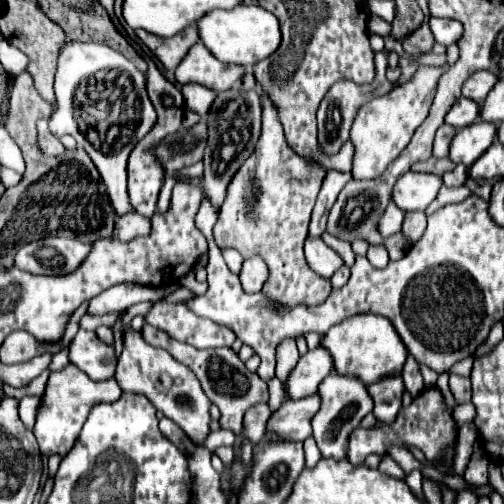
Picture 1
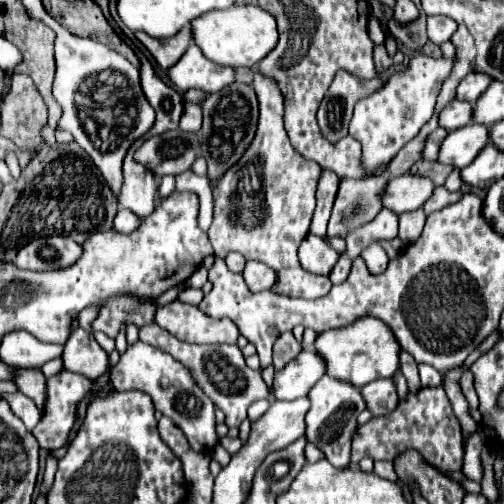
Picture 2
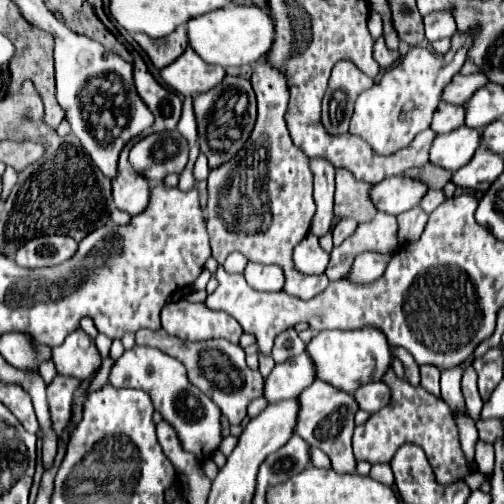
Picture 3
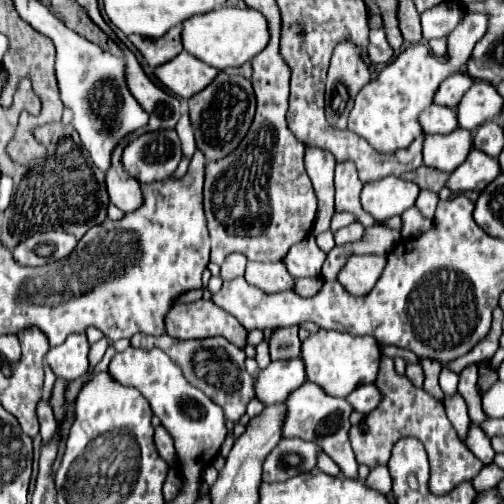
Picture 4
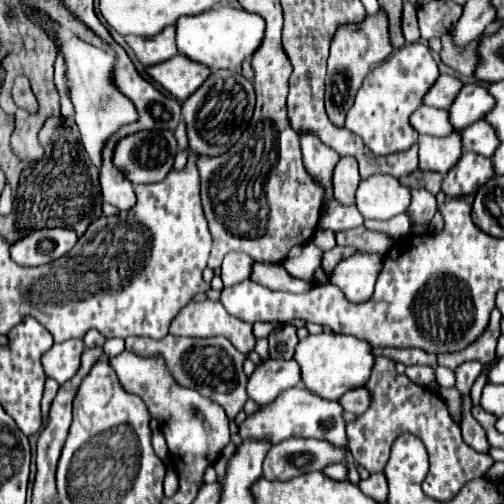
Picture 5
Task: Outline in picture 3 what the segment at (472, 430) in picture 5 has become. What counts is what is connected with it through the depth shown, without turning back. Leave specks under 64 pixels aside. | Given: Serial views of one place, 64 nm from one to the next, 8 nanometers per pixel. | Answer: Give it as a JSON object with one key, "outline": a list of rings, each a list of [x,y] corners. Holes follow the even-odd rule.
{"outline":[[[478,442],[476,444],[476,464],[478,464],[478,472],[482,472],[484,476],[492,476],[492,468],[494,468],[494,448],[490,444]]]}

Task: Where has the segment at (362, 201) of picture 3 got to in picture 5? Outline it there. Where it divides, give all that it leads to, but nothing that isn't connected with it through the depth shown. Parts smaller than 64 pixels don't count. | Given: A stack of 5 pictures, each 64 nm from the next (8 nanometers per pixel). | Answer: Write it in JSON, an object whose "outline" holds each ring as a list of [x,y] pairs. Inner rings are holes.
{"outline":[[[352,156],[340,158],[340,162],[336,164],[336,172],[334,172],[334,198],[342,206],[354,206],[356,188],[358,188],[356,158]],[[406,213],[398,214],[387,221],[364,220],[368,230],[378,230],[394,237],[406,237],[411,233],[411,223]]]}

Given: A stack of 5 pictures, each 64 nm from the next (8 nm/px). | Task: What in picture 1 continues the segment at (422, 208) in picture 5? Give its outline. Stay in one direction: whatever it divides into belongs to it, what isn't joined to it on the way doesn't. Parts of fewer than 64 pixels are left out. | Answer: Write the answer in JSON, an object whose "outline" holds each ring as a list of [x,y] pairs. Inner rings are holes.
{"outline":[[[442,186],[440,192],[438,192],[438,196],[434,198],[434,202],[426,208],[426,214],[436,212],[438,208],[442,208],[442,206],[446,206],[446,204],[450,204],[450,202],[462,202],[462,200],[466,200],[470,194],[472,194],[472,192],[470,192],[470,188],[466,188],[466,186],[460,186],[460,188]]]}

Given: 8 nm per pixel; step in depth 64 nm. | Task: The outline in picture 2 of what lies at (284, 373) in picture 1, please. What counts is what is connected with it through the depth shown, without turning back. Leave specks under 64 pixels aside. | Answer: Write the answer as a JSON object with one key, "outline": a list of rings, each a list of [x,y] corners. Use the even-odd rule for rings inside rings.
{"outline":[[[292,332],[282,334],[274,344],[274,370],[280,372],[288,362],[292,362],[300,354],[302,346],[296,342]]]}

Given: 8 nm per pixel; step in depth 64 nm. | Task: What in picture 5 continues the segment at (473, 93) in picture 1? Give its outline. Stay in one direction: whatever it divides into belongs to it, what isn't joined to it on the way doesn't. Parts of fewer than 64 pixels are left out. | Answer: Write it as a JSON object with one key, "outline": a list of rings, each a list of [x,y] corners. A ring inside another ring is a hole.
{"outline":[[[440,76],[438,82],[426,92],[424,96],[424,104],[434,106],[434,108],[448,108],[452,104],[452,100],[458,96],[460,88],[462,88],[462,80],[456,76]]]}

